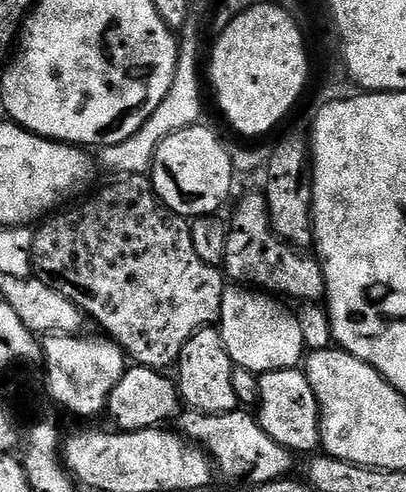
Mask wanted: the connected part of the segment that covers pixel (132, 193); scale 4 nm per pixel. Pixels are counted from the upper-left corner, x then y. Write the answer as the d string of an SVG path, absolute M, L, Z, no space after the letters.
M115 181L115 185L104 186L98 198L90 197L75 209L55 212L34 229L32 269L48 287L77 305L91 322L99 321L101 332L114 340L134 365L166 371L177 362L192 335L219 320L224 277L196 255L190 221L159 202L153 181Z

